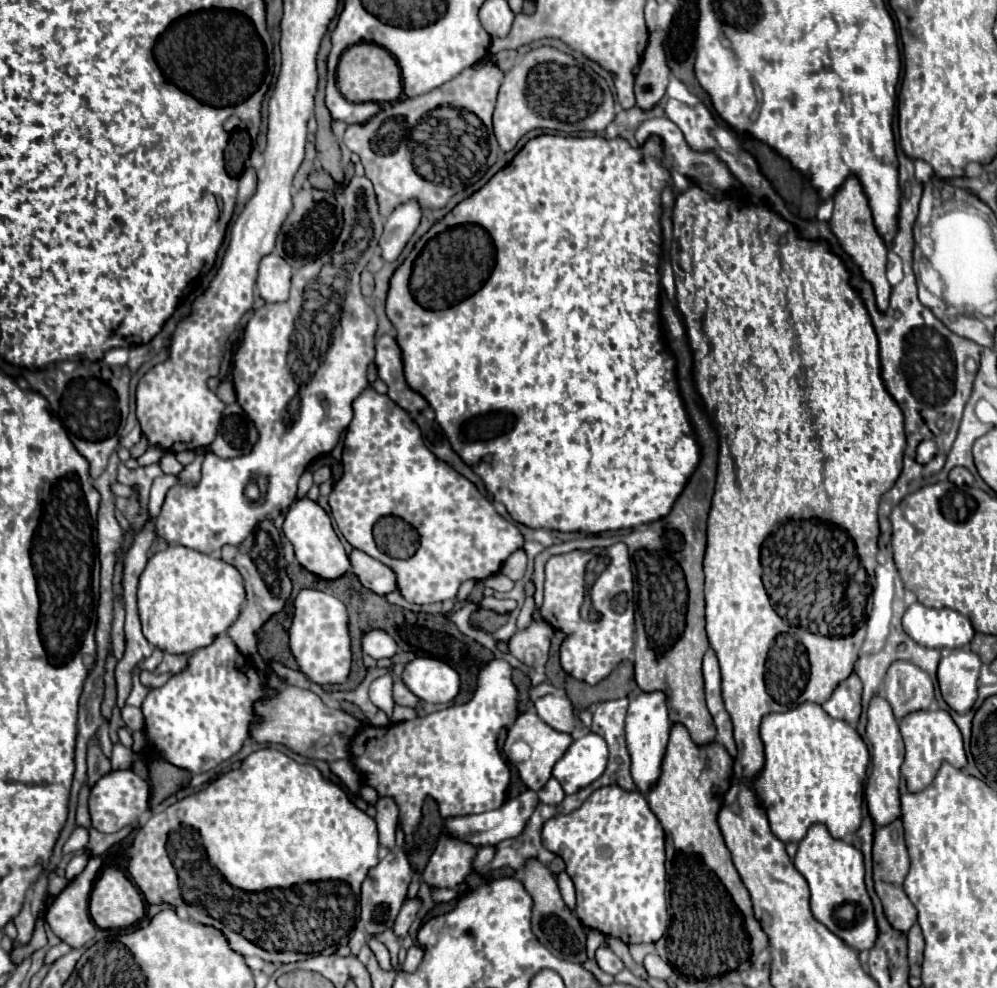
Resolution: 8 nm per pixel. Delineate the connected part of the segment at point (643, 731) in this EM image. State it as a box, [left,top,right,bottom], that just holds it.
[626,692,670,794]

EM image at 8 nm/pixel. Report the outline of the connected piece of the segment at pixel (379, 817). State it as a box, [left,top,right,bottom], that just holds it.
[376,798,398,848]

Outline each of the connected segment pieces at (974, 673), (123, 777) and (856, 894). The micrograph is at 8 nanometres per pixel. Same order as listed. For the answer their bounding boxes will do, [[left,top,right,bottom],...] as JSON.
[[938,648,980,714],[88,768,148,834],[794,824,878,950]]

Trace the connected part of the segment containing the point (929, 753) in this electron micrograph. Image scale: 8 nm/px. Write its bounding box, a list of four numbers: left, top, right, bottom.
[900,710,966,792]

